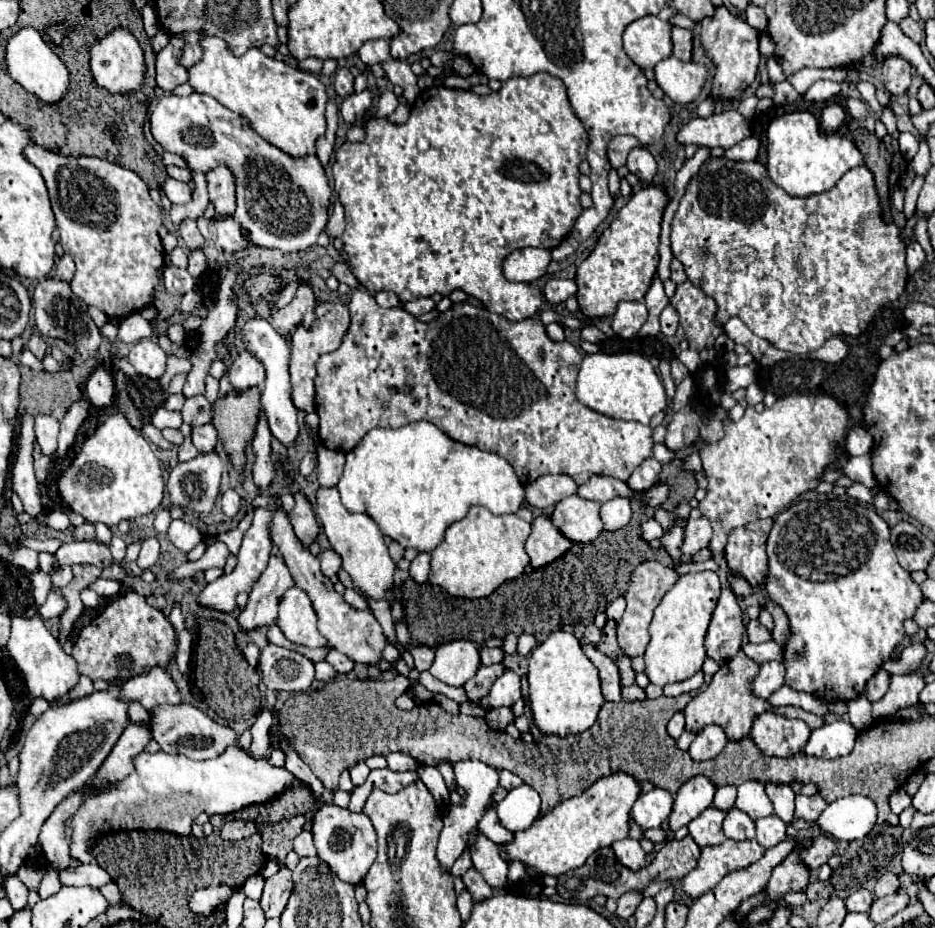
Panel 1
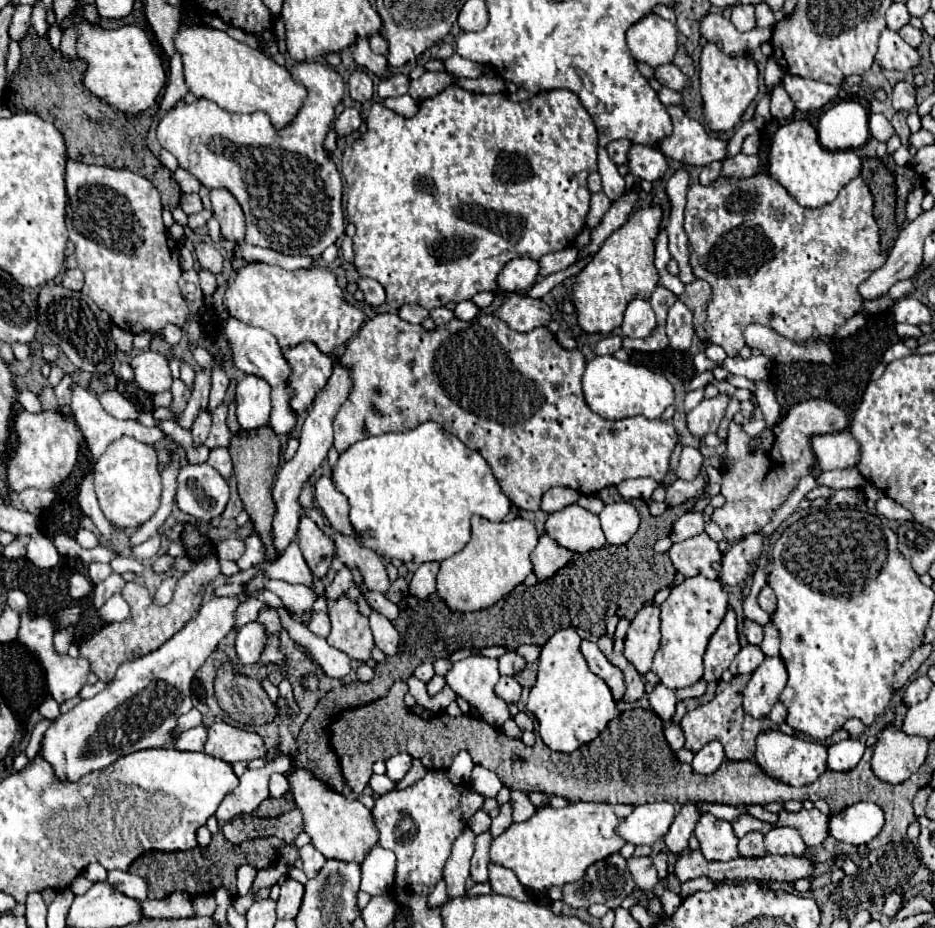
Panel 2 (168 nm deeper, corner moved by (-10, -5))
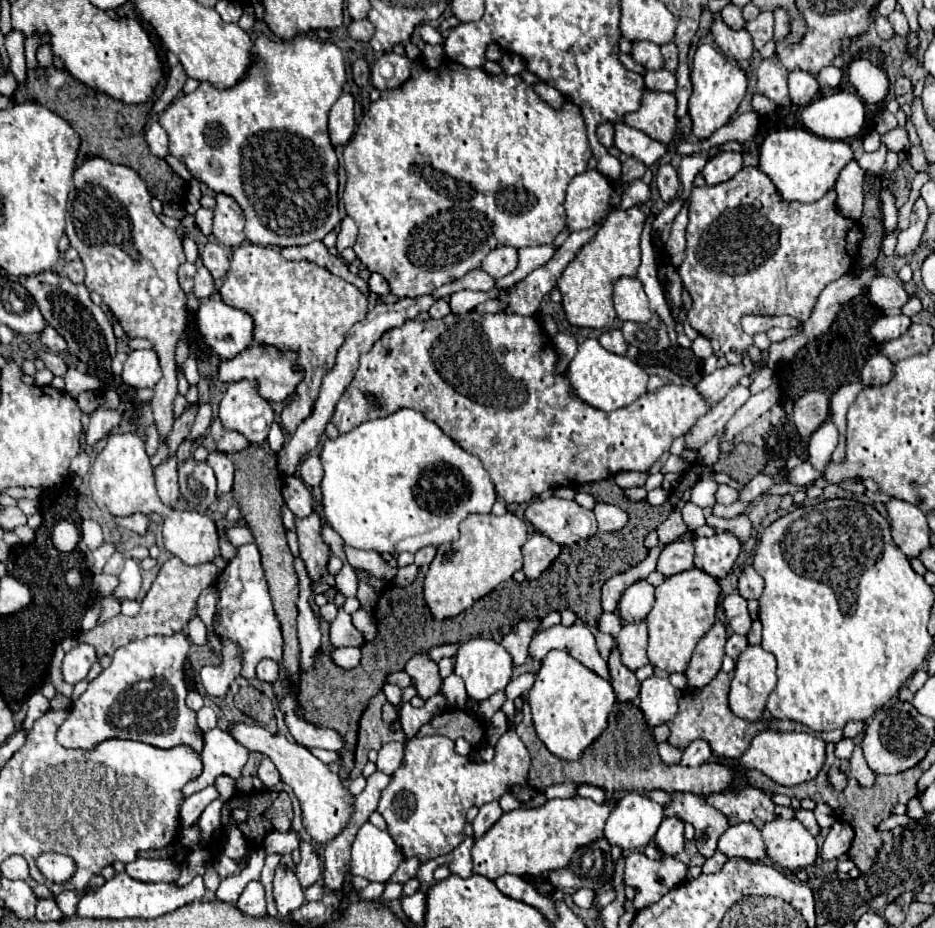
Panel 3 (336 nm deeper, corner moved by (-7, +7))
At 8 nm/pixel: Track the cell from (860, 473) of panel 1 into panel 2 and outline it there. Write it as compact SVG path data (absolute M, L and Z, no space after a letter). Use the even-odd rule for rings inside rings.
M845 468L845 470L821 472L817 476L817 484L827 486L831 490L843 490L843 488L861 488L863 484L867 484L867 480L855 468Z

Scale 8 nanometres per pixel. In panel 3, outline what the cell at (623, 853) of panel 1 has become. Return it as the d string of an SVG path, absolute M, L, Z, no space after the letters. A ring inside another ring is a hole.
M632 852L626 858L624 884L636 890L634 908L642 910L658 902L674 886L684 882L686 870L688 866L672 856L664 856L662 860L650 860L644 852Z

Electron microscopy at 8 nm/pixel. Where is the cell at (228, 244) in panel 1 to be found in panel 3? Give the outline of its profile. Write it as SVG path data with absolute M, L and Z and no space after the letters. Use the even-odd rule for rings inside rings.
M310 242L306 246L288 246L288 248L278 248L278 252L286 258L286 260L310 260L310 262L316 262L318 266L324 266L324 268L330 268L332 274L356 284L366 296L370 296L370 290L368 290L368 284L366 280L354 276L348 272L346 264L342 258L338 258L336 254L330 254L328 248L322 244L322 242Z

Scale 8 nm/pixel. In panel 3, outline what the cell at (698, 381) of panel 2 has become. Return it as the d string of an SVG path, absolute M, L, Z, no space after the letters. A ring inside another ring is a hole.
M756 166L742 168L730 180L714 186L694 186L688 198L688 220L686 258L678 268L682 284L694 300L688 322L698 334L720 342L720 349L715 353L718 358L730 350L745 353L750 349L753 338L741 329L740 318L746 314L764 316L764 298L770 298L770 316L774 314L772 304L782 304L782 314L806 322L814 312L820 292L850 270L864 238L862 226L838 212L834 190L812 204L788 202L780 196L774 182Z

